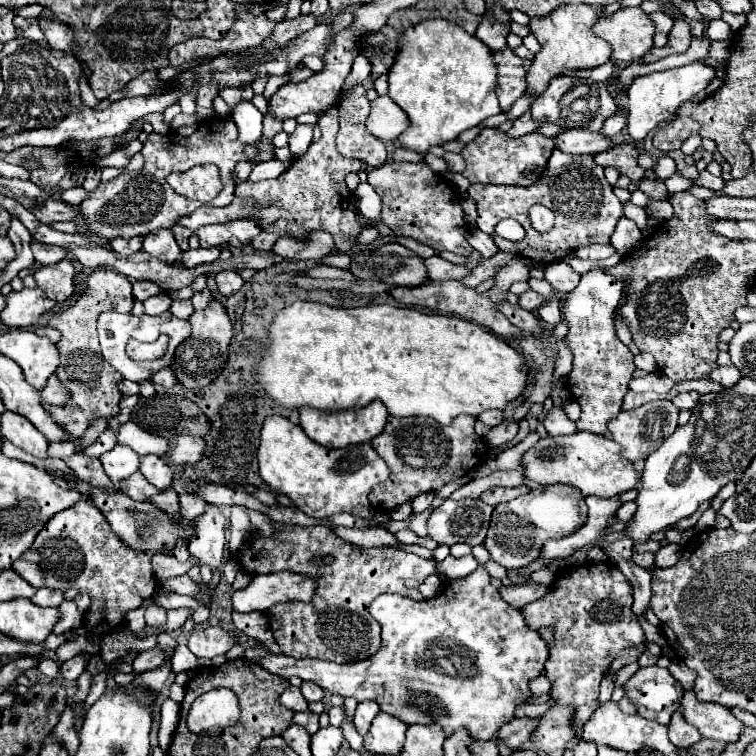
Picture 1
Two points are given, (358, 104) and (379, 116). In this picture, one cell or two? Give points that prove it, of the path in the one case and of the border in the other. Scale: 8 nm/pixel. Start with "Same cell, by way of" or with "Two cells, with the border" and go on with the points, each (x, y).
Two cells, with the border (371, 102), (371, 110), (365, 121), (366, 128), (370, 134), (386, 143)

